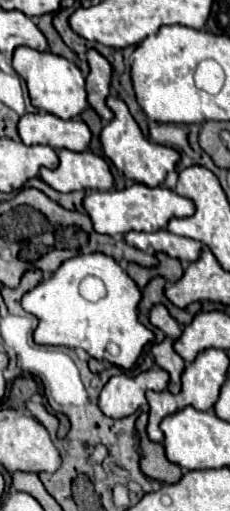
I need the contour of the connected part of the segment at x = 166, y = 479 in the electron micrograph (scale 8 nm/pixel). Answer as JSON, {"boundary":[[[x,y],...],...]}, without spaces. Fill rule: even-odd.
{"boundary":[[[141,414],[137,420],[137,434],[139,434],[139,442],[141,442],[141,472],[147,478],[159,480],[163,484],[177,484],[183,476],[181,468],[167,460],[161,444],[149,440],[145,426],[147,426],[147,416]]]}

